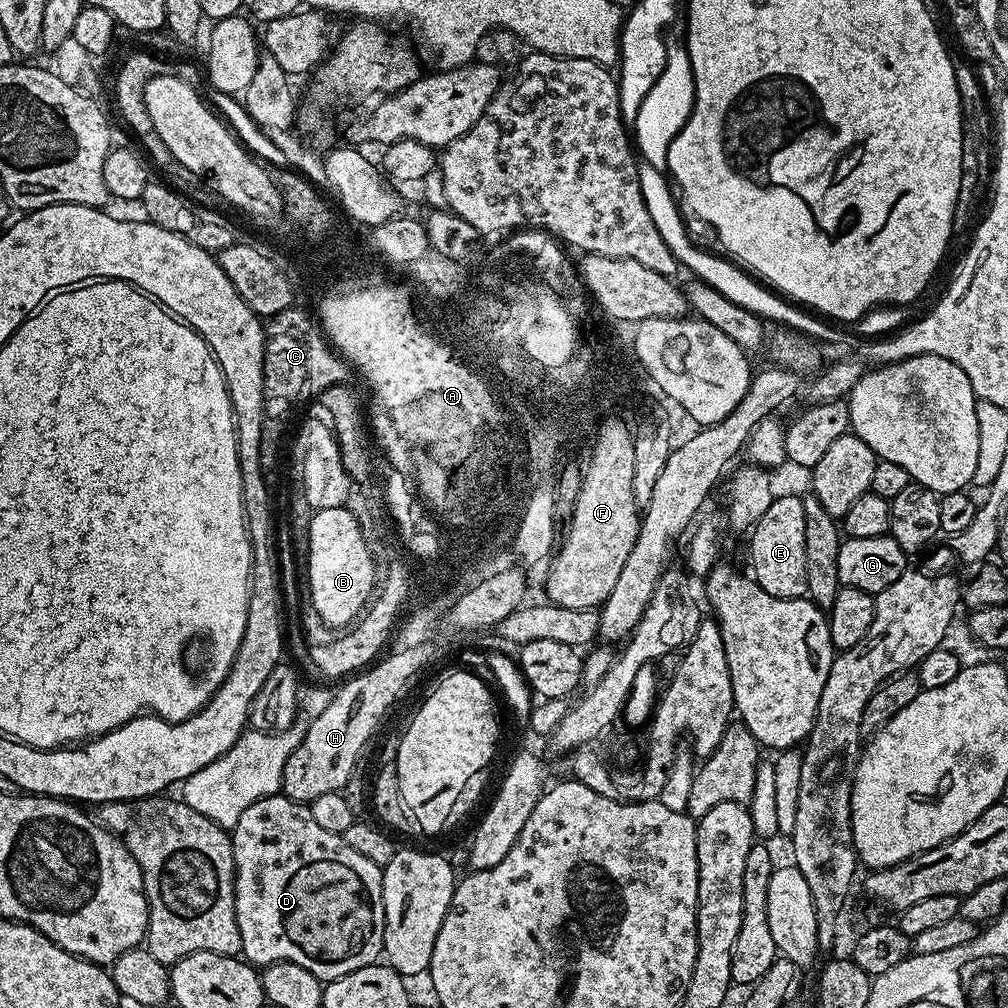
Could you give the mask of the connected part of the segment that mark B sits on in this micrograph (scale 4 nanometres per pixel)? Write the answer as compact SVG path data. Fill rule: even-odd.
M347 506L313 511L309 526L308 566L315 610L332 629L340 630L351 625L365 611L376 578L372 555L362 538L362 530Z

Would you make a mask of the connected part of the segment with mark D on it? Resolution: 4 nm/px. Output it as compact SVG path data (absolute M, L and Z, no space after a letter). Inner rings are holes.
M277 794L267 796L254 806L246 806L238 818L238 826L230 829L232 837L232 853L234 854L234 866L236 867L236 921L238 922L238 934L242 934L242 946L240 947L243 959L253 966L267 966L278 962L294 962L302 966L302 970L310 970L321 982L337 980L348 976L351 972L357 972L359 968L365 968L377 963L384 951L384 907L382 906L382 878L384 873L370 858L362 858L350 846L346 846L343 836L330 834L330 830L322 830L318 822L314 822L314 814L310 814L307 804L300 804L297 800L291 800L289 796Z

